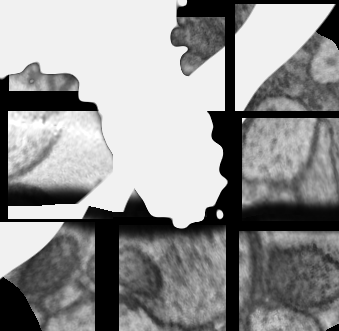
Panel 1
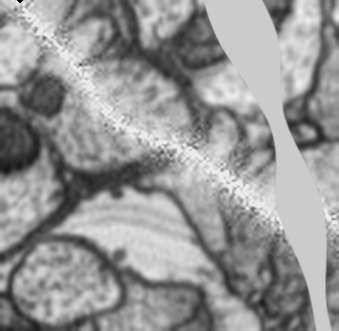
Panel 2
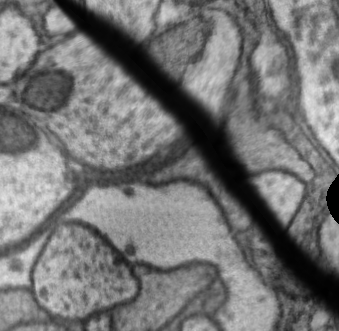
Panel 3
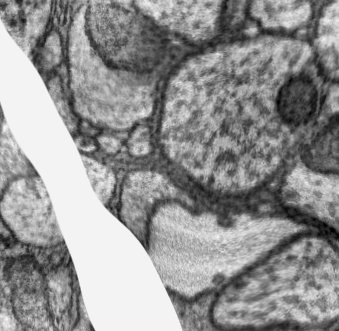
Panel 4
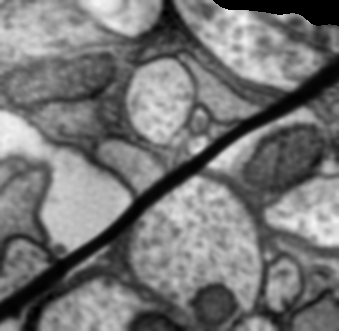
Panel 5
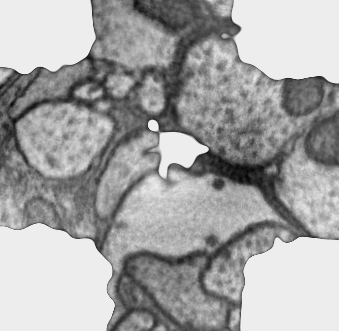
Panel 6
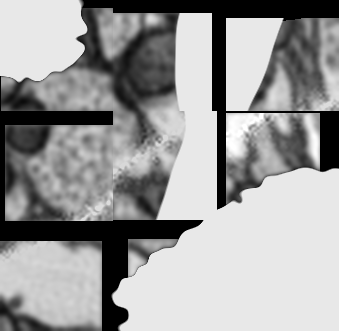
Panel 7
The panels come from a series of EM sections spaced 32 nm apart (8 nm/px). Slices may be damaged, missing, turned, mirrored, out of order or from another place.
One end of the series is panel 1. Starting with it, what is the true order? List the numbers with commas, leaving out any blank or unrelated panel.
1, 6, 3, 7, 2, 5, 4

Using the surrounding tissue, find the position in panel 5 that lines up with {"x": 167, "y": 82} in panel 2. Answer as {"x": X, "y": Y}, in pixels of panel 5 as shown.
{"x": 225, "y": 194}

